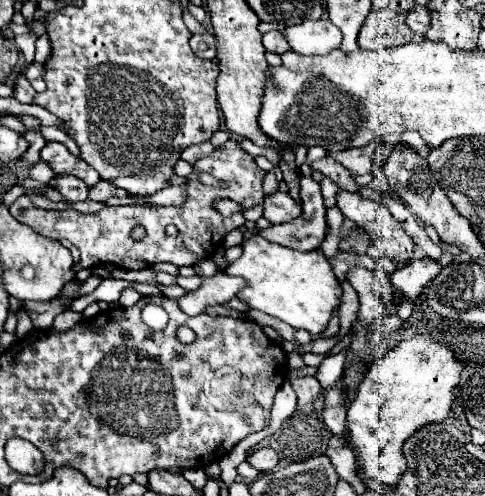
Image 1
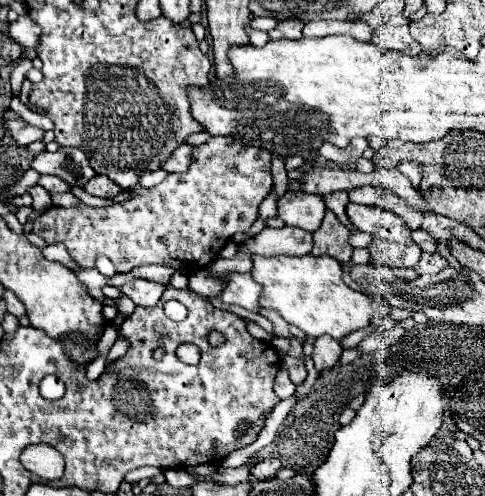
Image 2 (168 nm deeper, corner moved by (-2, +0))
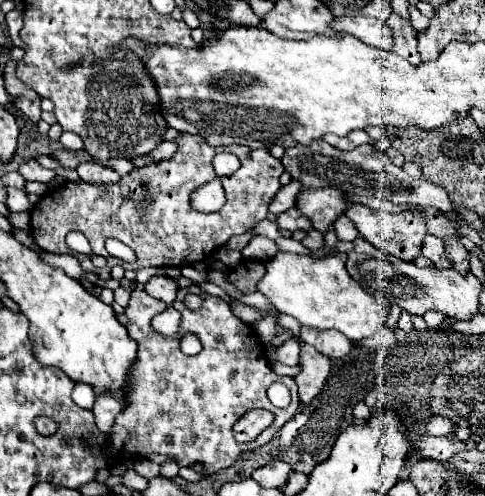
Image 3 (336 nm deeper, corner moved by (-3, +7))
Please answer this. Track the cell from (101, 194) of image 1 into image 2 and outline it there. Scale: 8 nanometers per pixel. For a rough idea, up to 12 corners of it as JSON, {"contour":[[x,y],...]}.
{"contour":[[94,176],[84,190],[98,198],[122,192],[107,176]]}

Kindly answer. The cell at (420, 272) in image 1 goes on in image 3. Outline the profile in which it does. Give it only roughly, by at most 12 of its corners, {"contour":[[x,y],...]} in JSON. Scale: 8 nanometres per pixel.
{"contour":[[427,235],[421,253],[439,269],[453,267],[445,243]]}

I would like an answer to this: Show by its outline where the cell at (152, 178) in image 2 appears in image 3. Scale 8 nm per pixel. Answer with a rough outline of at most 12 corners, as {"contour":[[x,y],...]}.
{"contour":[[121,157],[103,163],[119,175],[129,175],[133,169],[129,159]]}

